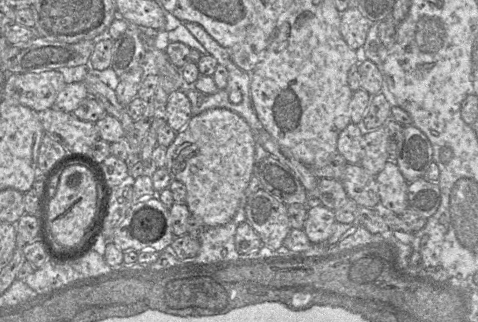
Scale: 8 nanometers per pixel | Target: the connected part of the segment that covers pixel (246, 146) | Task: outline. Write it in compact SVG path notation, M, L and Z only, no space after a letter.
M213 108L205 110L204 112L192 116L188 124L180 132L176 132L174 141L167 147L166 150L166 166L173 180L180 181L186 188L186 206L188 207L190 214L199 218L205 225L205 227L217 227L228 223L236 214L238 207L241 204L242 199L245 197L246 188L254 173L255 165L255 135L246 123L246 121L238 114L221 108Z

